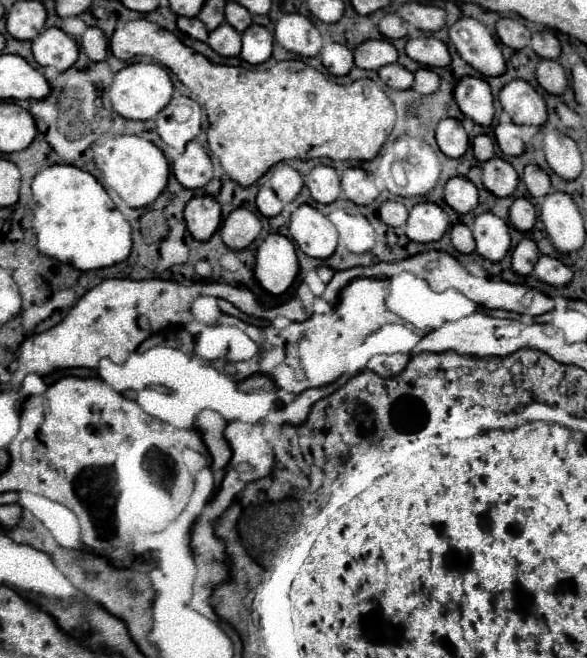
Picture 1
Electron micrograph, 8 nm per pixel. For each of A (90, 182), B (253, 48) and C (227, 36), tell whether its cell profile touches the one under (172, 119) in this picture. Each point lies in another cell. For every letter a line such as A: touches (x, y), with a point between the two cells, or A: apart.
A: apart
B: apart
C: apart

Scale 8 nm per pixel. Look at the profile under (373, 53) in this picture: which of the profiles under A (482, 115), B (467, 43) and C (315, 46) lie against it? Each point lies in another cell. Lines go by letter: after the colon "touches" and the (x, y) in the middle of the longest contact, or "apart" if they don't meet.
A: apart
B: apart
C: apart

